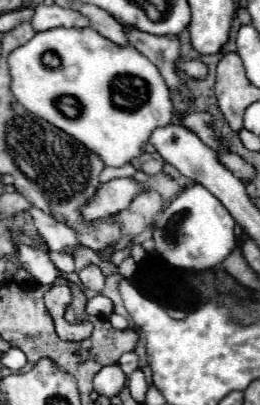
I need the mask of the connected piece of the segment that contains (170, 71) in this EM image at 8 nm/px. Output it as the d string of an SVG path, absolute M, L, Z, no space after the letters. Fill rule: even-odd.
M127 29L131 47L143 53L163 75L169 89L177 89L181 85L179 73L175 69L175 61L181 55L181 43L177 35L151 35L137 29Z

